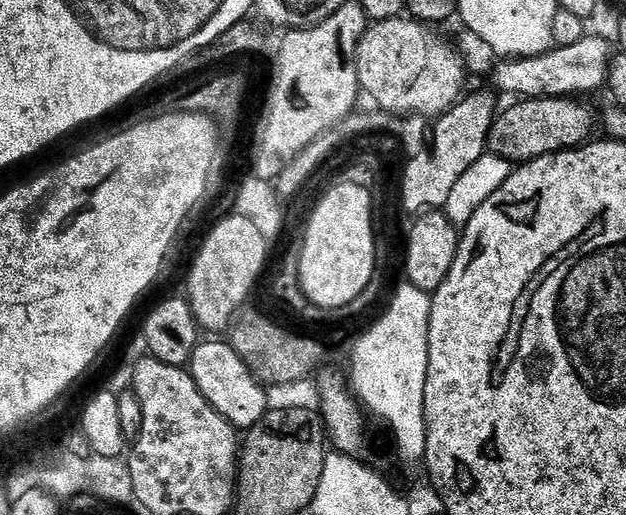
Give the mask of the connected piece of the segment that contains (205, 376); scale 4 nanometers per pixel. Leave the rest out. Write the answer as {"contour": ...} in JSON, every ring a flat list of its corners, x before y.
{"contour":[[210,338,210,341,199,343,192,354,188,371,193,376,196,386,208,398,208,402,218,413,233,424,235,429,249,430,261,422,268,411,266,392,263,381,259,380,250,367,238,357,238,351,229,343,221,344,221,339]]}

